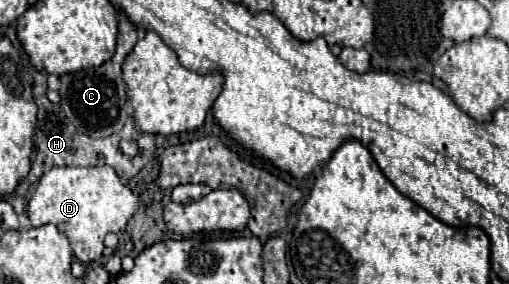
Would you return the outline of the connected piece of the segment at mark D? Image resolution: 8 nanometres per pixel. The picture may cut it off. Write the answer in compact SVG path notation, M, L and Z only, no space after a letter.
M63 166L63 168L51 168L45 172L31 194L29 200L29 220L33 226L43 226L47 222L55 224L71 242L71 248L75 252L75 258L81 260L83 264L95 262L103 254L103 238L109 232L121 232L125 230L129 218L137 212L139 208L139 194L135 194L127 184L121 182L119 174L111 166L93 166L93 168L81 168L81 166Z

